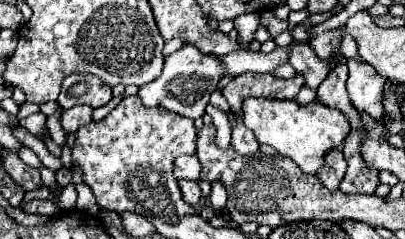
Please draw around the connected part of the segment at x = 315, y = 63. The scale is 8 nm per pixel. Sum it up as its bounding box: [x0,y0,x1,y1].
[287,41,329,91]

